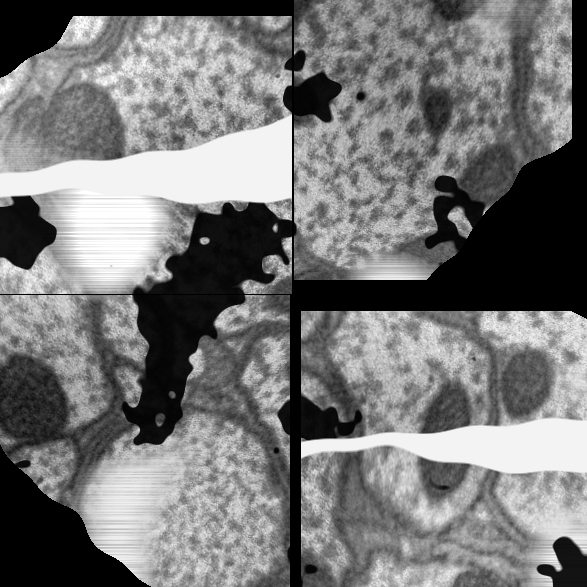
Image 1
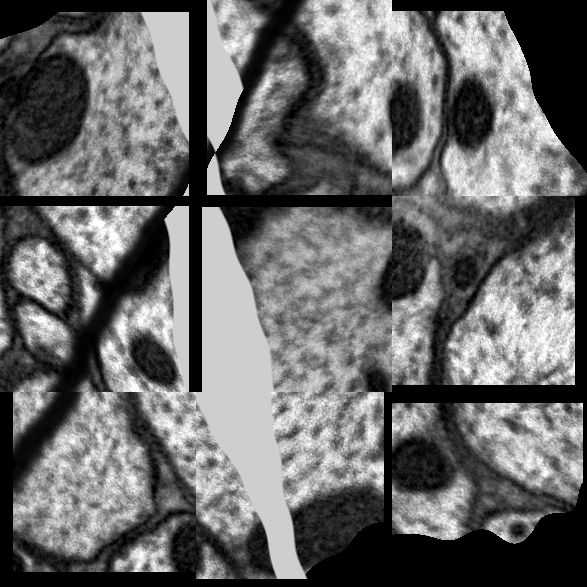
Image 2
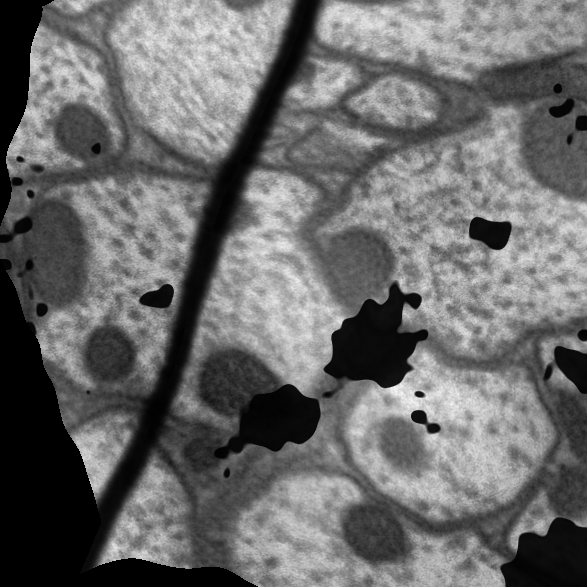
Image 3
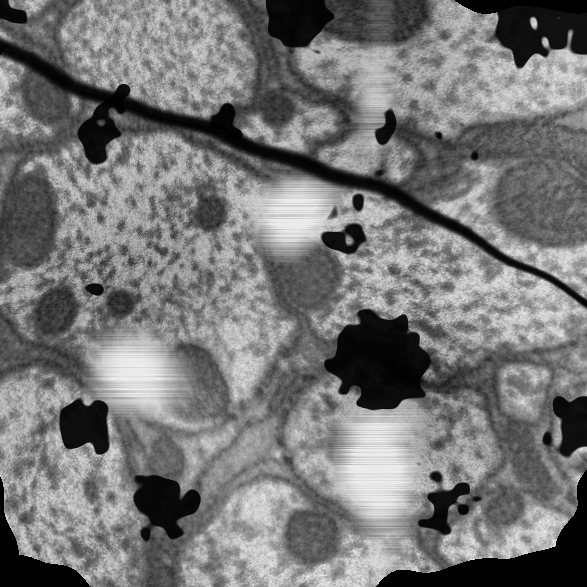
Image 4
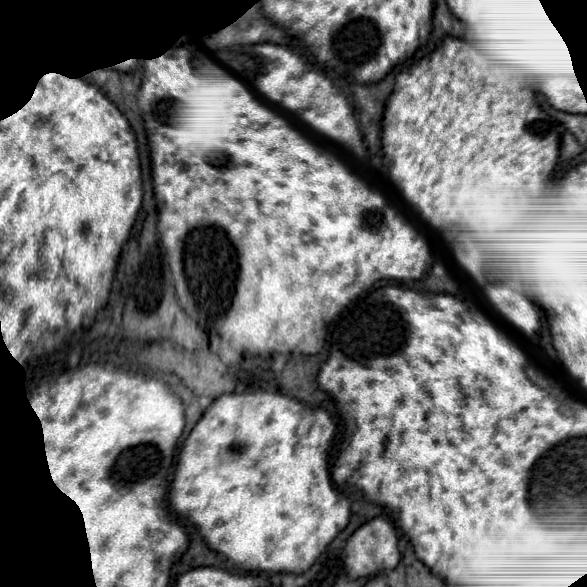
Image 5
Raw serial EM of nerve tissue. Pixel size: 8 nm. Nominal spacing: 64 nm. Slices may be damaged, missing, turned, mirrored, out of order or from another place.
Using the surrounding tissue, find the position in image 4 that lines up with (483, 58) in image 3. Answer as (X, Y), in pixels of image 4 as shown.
(472, 115)

